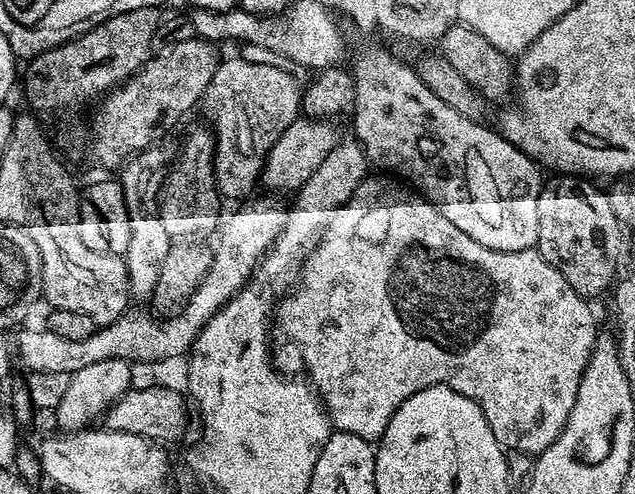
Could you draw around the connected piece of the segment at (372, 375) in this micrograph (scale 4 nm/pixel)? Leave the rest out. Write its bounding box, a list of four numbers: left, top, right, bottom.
[278,177,597,456]

